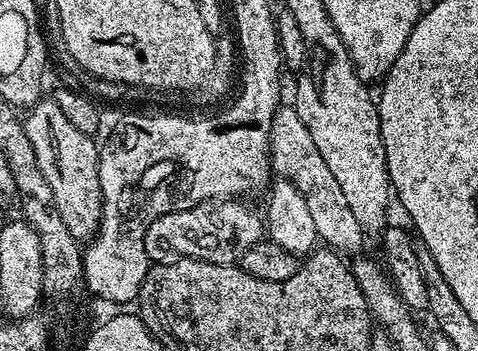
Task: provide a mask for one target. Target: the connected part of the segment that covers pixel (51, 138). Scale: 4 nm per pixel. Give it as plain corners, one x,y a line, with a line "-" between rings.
52,97
41,98
27,108
22,122
26,137
30,137
30,145
34,145
38,169
42,169
46,185
50,185
50,193
54,193
54,205
62,217
62,225
70,229
77,241
91,240
100,229
102,217
100,147
95,143
97,140
72,124

